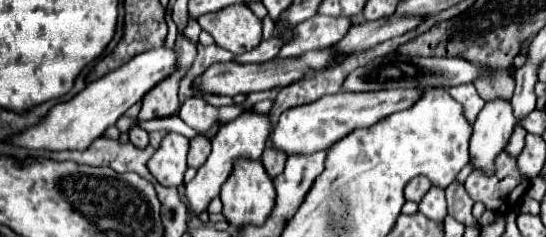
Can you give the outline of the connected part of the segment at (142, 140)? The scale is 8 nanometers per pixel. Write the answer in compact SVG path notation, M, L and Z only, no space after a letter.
M137 125L129 131L129 137L131 137L131 143L133 143L135 147L139 147L139 149L145 149L145 147L149 145L149 135L147 135L143 129L139 129Z

